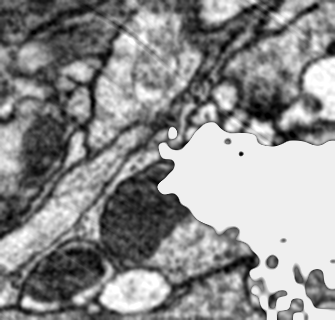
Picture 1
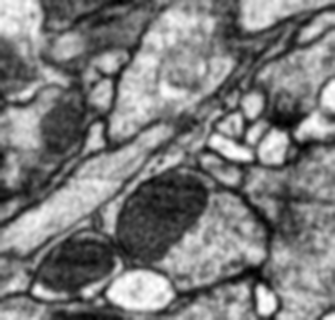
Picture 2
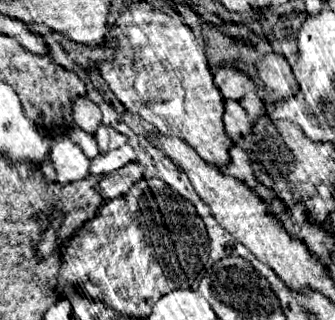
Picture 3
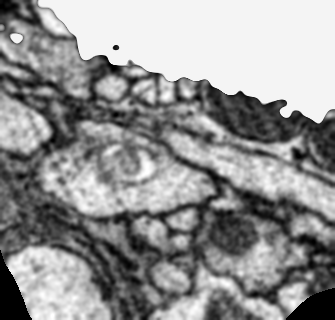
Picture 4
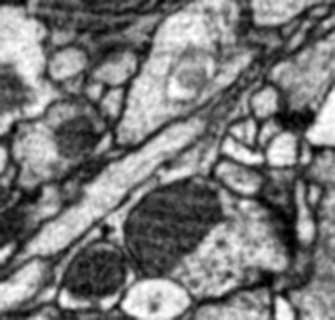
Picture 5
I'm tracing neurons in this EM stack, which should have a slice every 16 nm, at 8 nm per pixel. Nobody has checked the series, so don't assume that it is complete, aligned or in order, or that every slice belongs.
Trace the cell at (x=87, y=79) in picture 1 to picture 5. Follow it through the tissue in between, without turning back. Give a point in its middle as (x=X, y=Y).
(x=121, y=64)

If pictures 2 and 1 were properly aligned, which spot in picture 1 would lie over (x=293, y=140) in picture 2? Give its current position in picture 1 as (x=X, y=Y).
(x=278, y=129)

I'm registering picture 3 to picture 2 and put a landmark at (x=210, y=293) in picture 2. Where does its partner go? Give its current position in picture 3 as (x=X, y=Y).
(x=117, y=315)

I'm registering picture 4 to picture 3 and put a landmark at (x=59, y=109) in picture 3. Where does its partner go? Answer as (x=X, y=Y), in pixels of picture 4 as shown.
(x=96, y=67)

